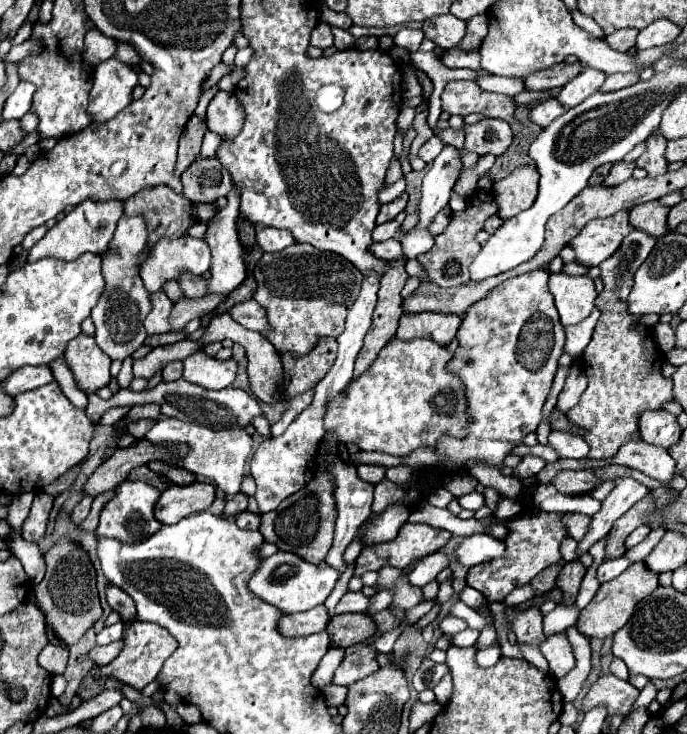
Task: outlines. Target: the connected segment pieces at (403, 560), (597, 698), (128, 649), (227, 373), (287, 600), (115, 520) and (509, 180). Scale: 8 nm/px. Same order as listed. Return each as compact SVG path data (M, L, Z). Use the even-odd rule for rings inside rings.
M405 523L393 541L361 551L355 561L355 575L359 577L365 571L379 571L385 565L403 569L429 553L439 551L449 539L451 533L445 529L435 529L423 523Z
M613 673L601 675L583 699L583 713L595 709L597 705L607 707L607 715L625 717L631 713L635 699L639 697L639 689L635 689L629 681L617 679Z
M145 621L131 623L123 641L125 641L125 647L115 661L111 661L105 667L93 667L89 671L89 675L83 679L83 691L81 691L83 701L91 699L93 695L97 695L101 691L101 685L95 683L95 677L115 677L115 679L119 679L135 689L143 689L145 685L149 685L157 677L165 659L177 649L177 641L173 641L173 635L167 629L163 629L155 623L145 623Z
M193 353L185 359L183 377L189 383L197 383L205 389L229 387L237 375L237 363L233 359L219 361L205 353Z
M277 551L275 555L263 559L261 569L249 581L249 589L255 595L259 595L263 601L279 607L283 613L299 613L299 611L309 611L309 609L321 605L333 591L339 575L341 575L341 571L327 565L325 561L315 565L295 553Z
M123 481L117 487L117 495L101 511L97 535L109 537L109 539L115 539L115 541L121 541L121 543L145 541L147 537L151 537L153 533L157 533L163 527L163 523L155 519L155 503L159 501L159 497L161 497L161 493L149 483Z
M521 165L505 179L493 183L493 195L499 205L499 217L511 219L529 209L537 199L539 173L535 165Z

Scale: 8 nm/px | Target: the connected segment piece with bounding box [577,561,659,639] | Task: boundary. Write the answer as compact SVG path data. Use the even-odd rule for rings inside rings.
M637 561L637 563L631 563L629 569L617 577L617 581L609 581L605 585L599 587L597 595L593 597L593 601L581 611L581 617L579 617L579 625L577 629L585 635L585 637L597 637L597 639L605 639L607 635L613 635L617 633L633 615L633 609L635 605L647 597L653 589L659 587L657 583L657 573L649 571L649 567L645 565L645 561Z

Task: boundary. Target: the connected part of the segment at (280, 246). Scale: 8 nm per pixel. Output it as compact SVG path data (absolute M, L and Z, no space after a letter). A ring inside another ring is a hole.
M261 227L257 231L257 243L261 245L263 251L267 253L275 253L275 251L283 251L285 247L295 243L295 237L285 231L285 229L273 229L273 227Z

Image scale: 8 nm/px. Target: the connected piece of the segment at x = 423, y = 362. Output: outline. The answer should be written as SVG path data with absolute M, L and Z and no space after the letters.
M393 339L389 345L385 345L385 349L381 349L375 363L363 375L349 383L351 387L347 387L343 393L339 393L327 403L323 415L325 431L333 433L337 441L345 445L357 445L361 451L381 451L389 455L409 455L417 447L433 447L435 441L447 431L457 437L463 437L465 421L469 421L469 415L465 413L465 391L461 389L461 381L447 373L445 365L449 359L451 353L447 353L443 345L431 339Z

